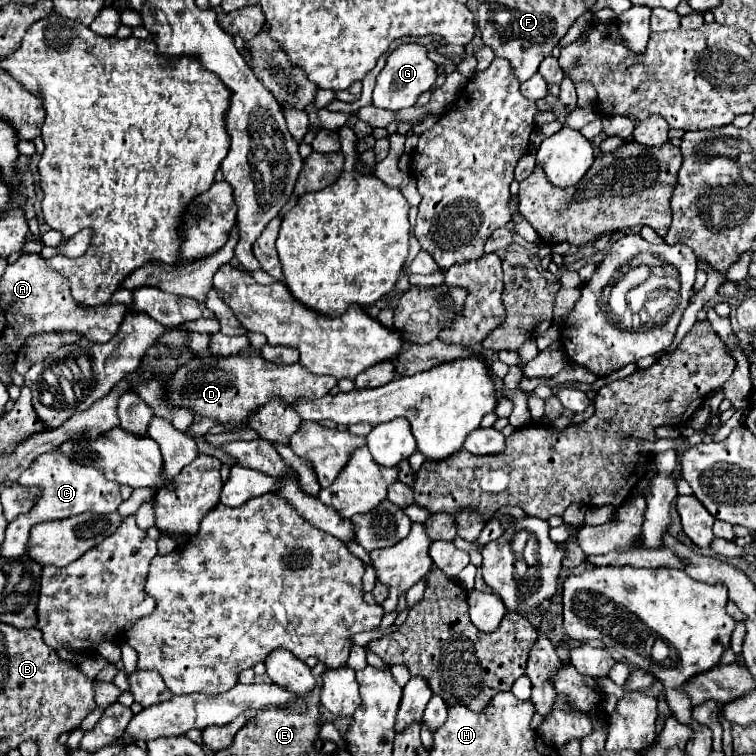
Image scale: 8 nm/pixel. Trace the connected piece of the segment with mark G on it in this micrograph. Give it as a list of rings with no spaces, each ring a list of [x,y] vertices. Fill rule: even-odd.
[[[401,45],[399,49],[395,49],[389,59],[385,69],[379,73],[375,89],[373,89],[373,105],[381,107],[381,109],[389,109],[389,111],[399,111],[405,107],[415,105],[417,97],[431,89],[433,83],[437,79],[437,65],[427,57],[427,49],[423,45]]]

